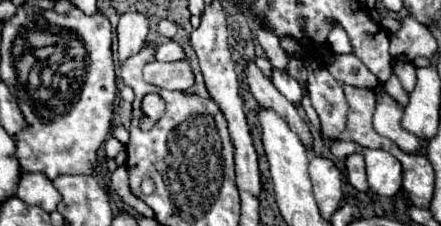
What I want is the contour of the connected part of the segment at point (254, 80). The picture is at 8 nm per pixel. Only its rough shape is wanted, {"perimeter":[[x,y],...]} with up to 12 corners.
{"perimeter":[[247,60],[245,78],[259,106],[277,112],[313,150],[313,136],[297,108]]}

